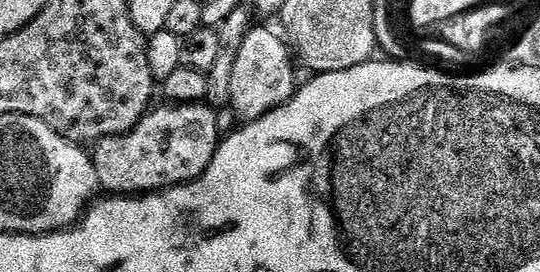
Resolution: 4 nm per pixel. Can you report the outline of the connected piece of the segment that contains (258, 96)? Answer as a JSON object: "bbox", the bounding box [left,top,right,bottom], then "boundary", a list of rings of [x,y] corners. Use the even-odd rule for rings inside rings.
{"bbox":[231,25,299,122],"boundary":[[[259,25],[247,33],[232,72],[231,109],[241,119],[240,122],[259,120],[275,108],[284,107],[297,94],[299,82],[293,72],[293,59],[289,56],[291,47],[282,39],[275,32]]]}

